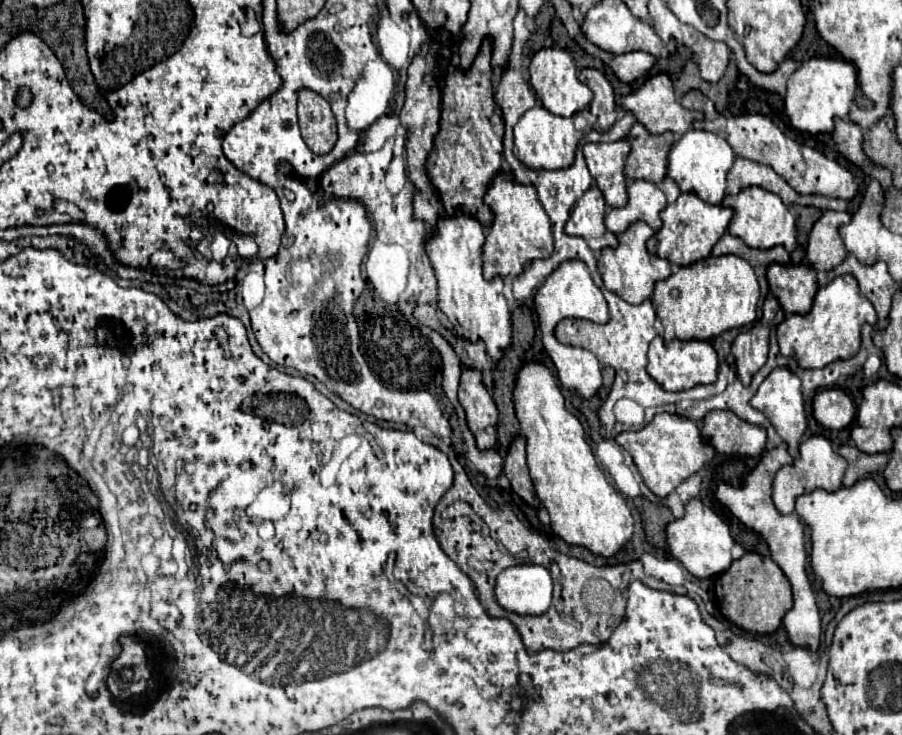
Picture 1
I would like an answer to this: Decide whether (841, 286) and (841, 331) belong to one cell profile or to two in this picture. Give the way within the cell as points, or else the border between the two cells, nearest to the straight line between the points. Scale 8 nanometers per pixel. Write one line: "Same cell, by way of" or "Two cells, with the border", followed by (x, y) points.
Same cell, by way of (853, 307)

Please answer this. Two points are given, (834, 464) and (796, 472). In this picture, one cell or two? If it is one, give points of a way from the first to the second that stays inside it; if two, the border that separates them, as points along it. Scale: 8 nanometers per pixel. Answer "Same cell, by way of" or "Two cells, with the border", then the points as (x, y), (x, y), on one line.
Same cell, by way of (827, 460), (819, 467)

